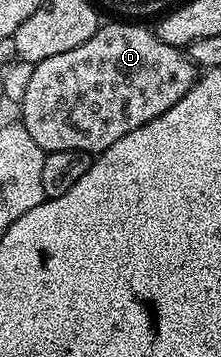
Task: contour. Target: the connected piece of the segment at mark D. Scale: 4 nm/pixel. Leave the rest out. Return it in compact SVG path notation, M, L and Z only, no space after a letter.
M116 20L99 25L98 31L80 48L60 52L47 60L35 63L27 91L22 97L20 121L28 136L46 153L52 151L80 151L97 156L116 144L120 136L128 136L136 128L148 124L156 116L168 112L195 84L196 67L189 53L177 46L164 44L153 29L145 30L142 24L130 20Z

